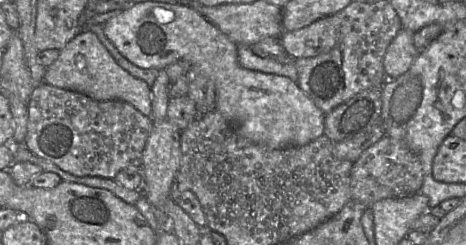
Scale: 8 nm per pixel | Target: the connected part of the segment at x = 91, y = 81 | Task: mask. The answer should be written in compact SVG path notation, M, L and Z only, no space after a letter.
M91 31L77 34L66 44L56 61L46 68L44 83L82 93L96 101L121 100L147 117L152 114L150 86L120 67Z

